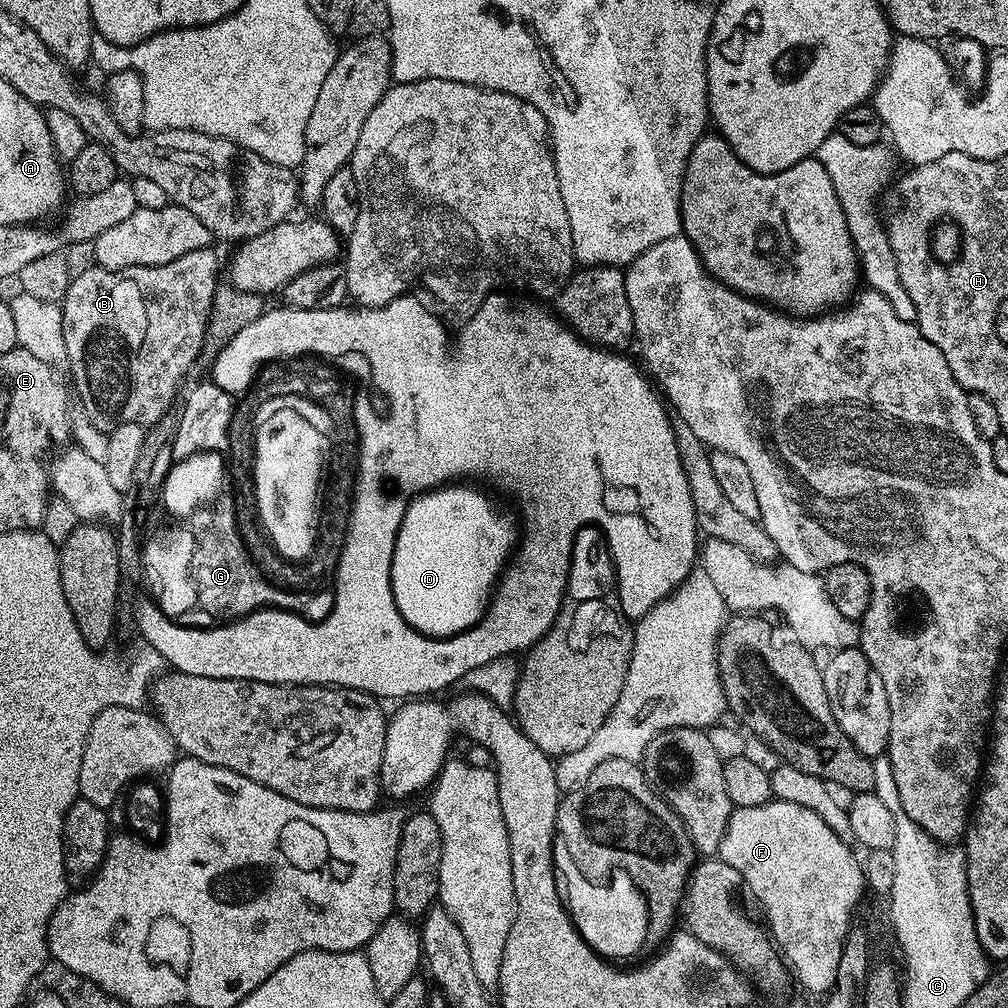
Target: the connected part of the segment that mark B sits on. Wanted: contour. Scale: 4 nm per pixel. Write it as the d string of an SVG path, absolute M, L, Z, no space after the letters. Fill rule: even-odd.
M209 246L199 248L182 258L174 258L174 262L166 262L162 266L138 266L137 268L123 268L122 270L110 270L99 266L84 268L81 272L77 271L72 277L70 286L66 290L64 299L60 304L62 310L62 330L66 338L66 368L72 371L71 383L74 385L74 392L80 395L80 404L83 415L98 426L98 430L103 432L113 432L118 426L123 424L143 424L151 426L165 416L173 407L172 403L176 400L176 391L180 388L180 383L188 376L188 371L192 367L197 367L200 359L200 351L204 348L204 336L208 333L208 320L212 317L212 303L216 298L218 279L216 275L221 275L222 264L216 257L215 247Z

